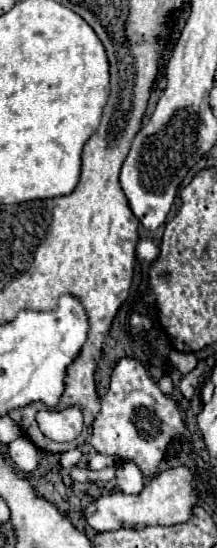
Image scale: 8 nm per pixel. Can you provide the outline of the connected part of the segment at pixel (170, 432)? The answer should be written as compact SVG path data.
M121 358L111 374L111 386L101 398L101 412L93 422L91 446L99 454L119 456L121 462L135 462L143 476L151 478L165 456L165 450L173 438L191 444L191 432L187 430L177 402L165 396L157 382L147 374L145 366L135 358Z

